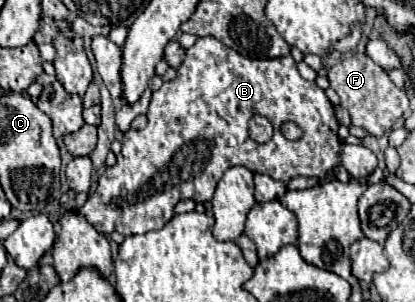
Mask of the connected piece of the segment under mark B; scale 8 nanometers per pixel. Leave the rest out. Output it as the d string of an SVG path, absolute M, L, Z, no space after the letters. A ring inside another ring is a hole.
M202 37L186 51L186 57L178 69L178 77L166 81L158 91L152 93L146 115L146 129L126 131L122 137L122 165L108 167L98 181L98 189L80 207L80 213L88 219L88 223L92 223L94 229L104 235L118 231L128 237L162 229L174 217L174 207L180 199L192 199L196 203L210 201L226 169L236 165L244 165L252 173L264 173L276 181L288 181L300 175L316 177L318 185L334 181L336 169L340 167L342 143L338 139L340 125L334 105L316 83L300 77L292 55L270 61L254 61L234 53L234 49L222 45L214 37ZM254 113L266 115L274 127L274 137L268 143L256 143L248 135L248 121ZM284 121L294 121L304 131L304 135L298 141L286 139L280 131Z

